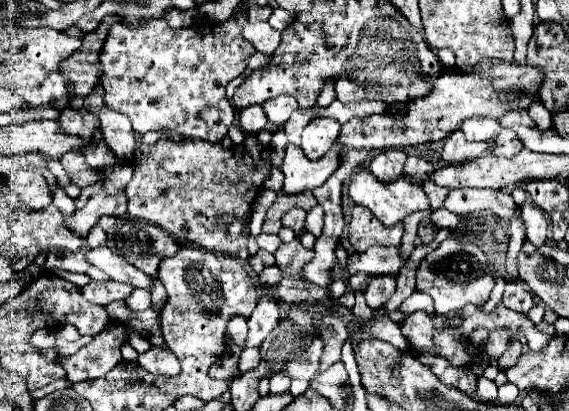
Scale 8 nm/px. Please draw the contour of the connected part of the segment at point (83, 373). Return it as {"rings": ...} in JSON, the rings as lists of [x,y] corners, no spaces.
{"rings":[[[110,321],[110,325],[102,333],[98,333],[89,344],[82,347],[76,355],[64,357],[60,365],[66,369],[68,379],[72,383],[78,383],[84,379],[106,375],[112,367],[116,367],[116,363],[122,361],[120,345],[122,341],[128,339],[130,331],[142,335],[144,339],[152,337],[150,331],[134,329],[126,321],[120,321],[120,323]]]}

